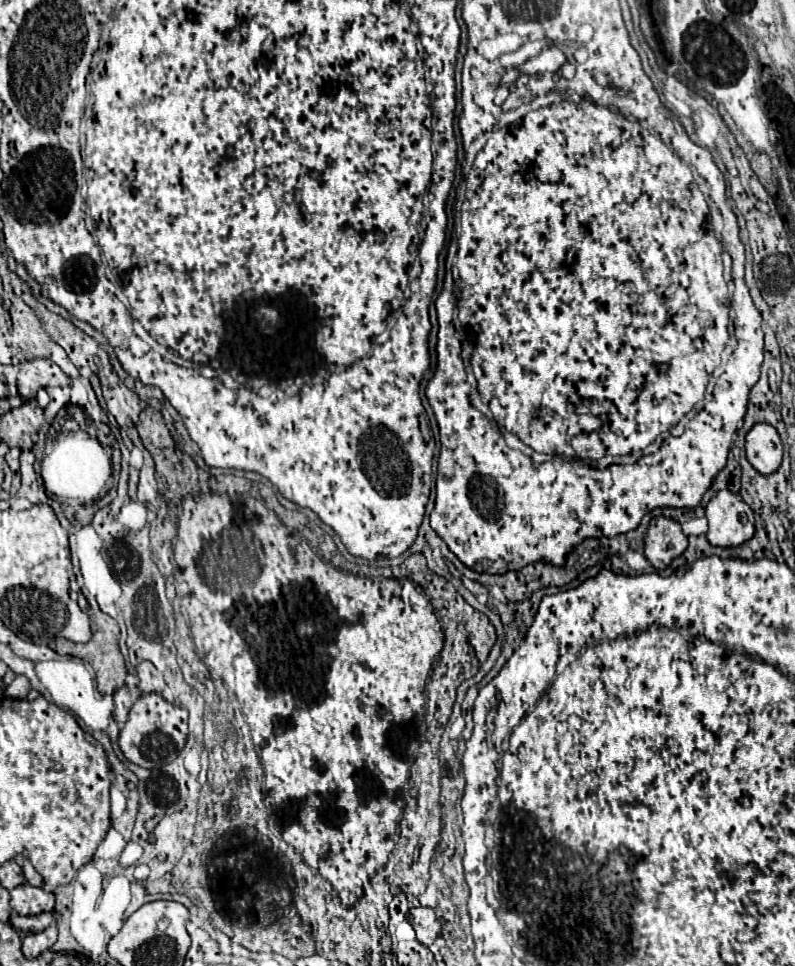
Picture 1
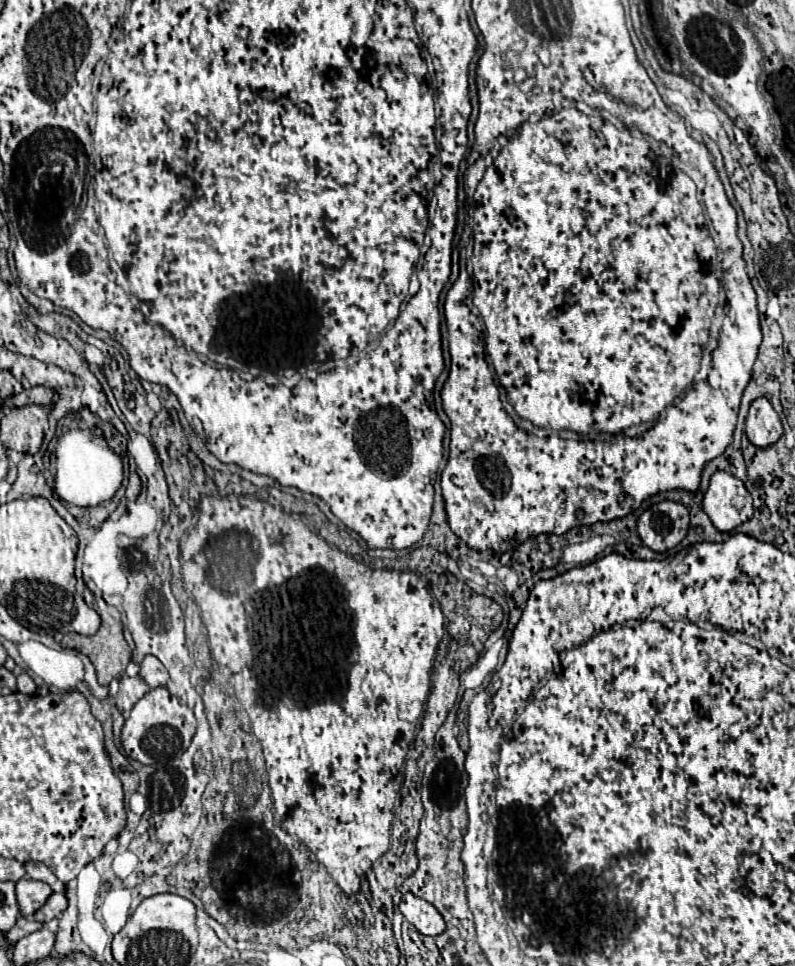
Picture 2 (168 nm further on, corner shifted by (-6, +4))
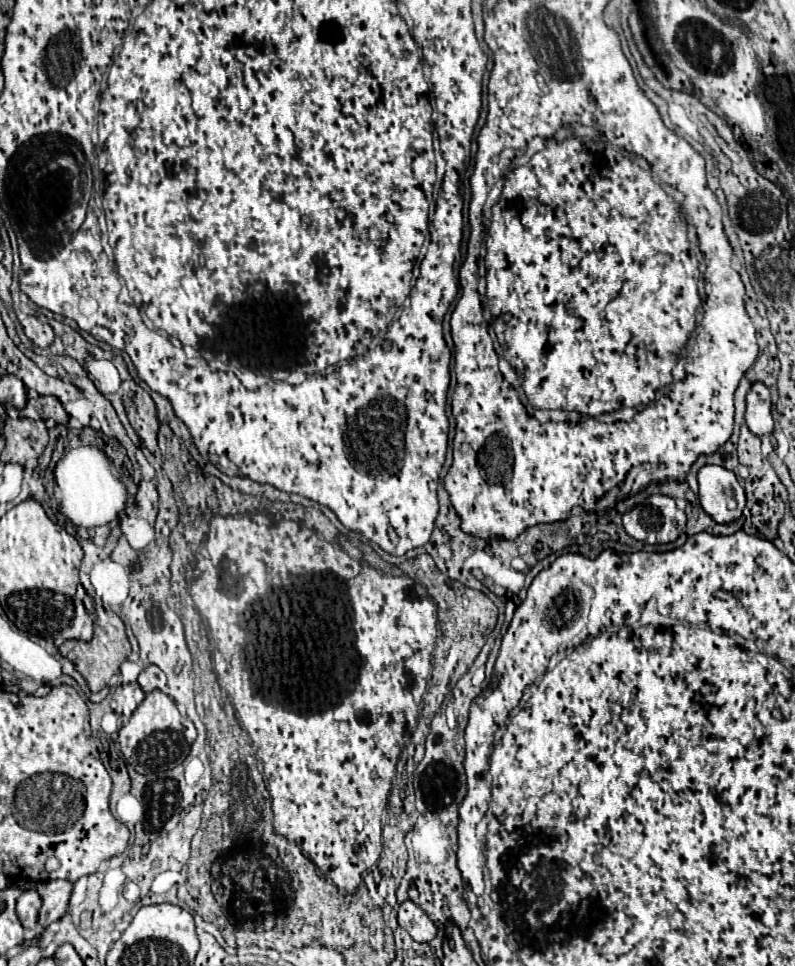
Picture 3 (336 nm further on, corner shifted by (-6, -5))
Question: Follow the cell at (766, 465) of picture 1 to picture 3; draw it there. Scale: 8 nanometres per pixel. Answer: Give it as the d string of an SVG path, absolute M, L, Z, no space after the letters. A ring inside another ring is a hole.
M752 384L746 396L746 426L754 436L772 436L772 402L770 392L764 384Z

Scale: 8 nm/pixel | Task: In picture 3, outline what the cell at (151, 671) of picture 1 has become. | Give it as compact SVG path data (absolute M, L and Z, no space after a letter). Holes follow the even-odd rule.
M146 666L138 676L138 684L142 686L144 694L150 694L152 690L166 690L166 676L158 666Z

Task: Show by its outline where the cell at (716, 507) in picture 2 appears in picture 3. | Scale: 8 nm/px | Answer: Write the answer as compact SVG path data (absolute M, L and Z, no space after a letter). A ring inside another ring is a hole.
M704 466L698 472L700 504L716 524L730 524L742 516L746 494L734 472L722 466Z

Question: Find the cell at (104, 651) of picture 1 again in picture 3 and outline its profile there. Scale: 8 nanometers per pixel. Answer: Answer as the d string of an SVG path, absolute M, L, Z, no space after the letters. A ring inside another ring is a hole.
M96 610L92 614L94 622L96 622L96 632L94 632L94 640L88 642L80 642L80 640L66 640L60 648L60 654L66 656L68 660L74 662L74 666L78 668L78 672L86 678L88 688L92 692L100 692L104 686L108 686L110 678L114 674L118 674L120 664L130 656L130 642L126 638L124 632L124 624L122 620L114 614L114 612L104 612L104 610Z

